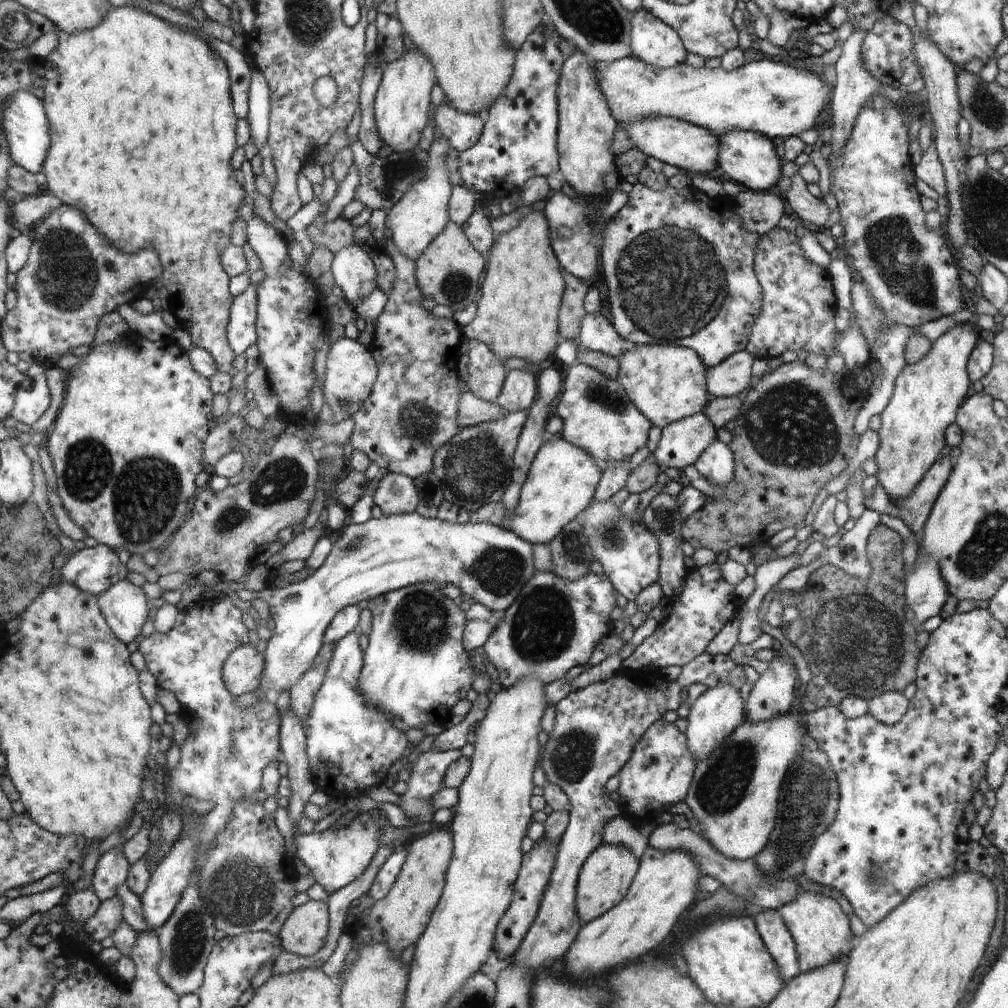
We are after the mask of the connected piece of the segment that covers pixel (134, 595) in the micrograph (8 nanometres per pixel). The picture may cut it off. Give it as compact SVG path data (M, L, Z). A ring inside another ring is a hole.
M124 579L100 595L99 603L120 640L130 644L142 639L142 630L150 618L152 607L144 588Z

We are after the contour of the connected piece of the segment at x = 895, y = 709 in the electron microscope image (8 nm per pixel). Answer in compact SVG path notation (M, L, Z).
M892 691L882 692L875 699L867 701L867 704L869 713L876 717L876 720L894 726L904 718L908 710L908 701L903 692Z

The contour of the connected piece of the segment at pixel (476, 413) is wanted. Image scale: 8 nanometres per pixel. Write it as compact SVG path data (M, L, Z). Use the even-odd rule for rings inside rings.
M464 391L459 410L459 418L463 422L464 427L480 422L488 422L489 420L496 420L496 418L504 418L506 414L508 412L502 410L498 404L484 402L484 400L476 398L470 391Z

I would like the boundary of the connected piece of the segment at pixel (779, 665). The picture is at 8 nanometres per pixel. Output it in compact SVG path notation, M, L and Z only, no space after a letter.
M775 655L766 672L760 674L747 702L751 721L764 722L788 714L794 700L796 668L788 658Z

